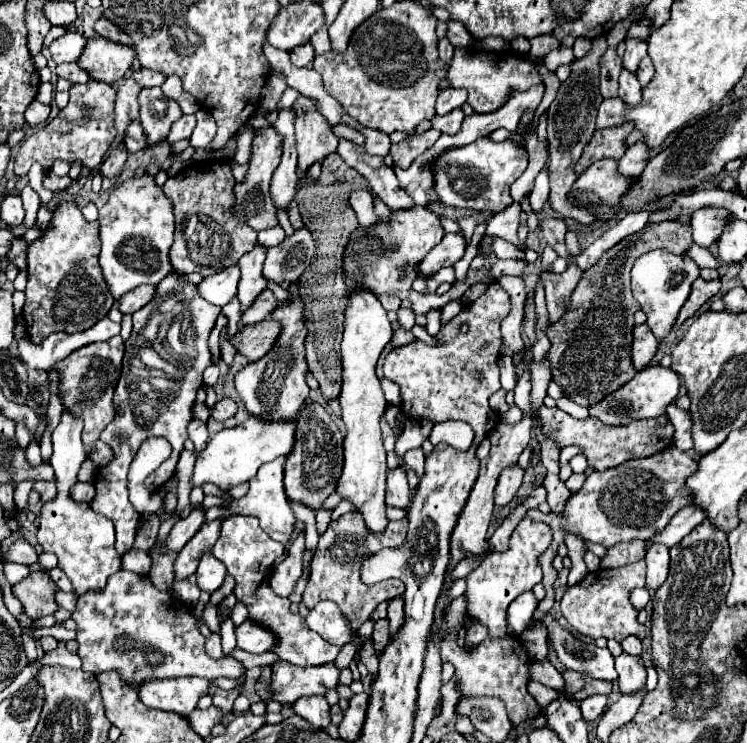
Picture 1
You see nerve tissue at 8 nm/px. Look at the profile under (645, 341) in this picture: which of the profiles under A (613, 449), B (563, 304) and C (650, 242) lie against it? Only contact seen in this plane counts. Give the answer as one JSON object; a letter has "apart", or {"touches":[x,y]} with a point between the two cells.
{"A":"apart","B":"apart","C":{"touches":[629,350]}}

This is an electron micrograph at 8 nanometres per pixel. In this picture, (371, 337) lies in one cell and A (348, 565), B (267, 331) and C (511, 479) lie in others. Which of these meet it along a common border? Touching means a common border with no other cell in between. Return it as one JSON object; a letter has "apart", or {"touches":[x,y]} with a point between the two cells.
{"A":{"touches":[366,524]},"B":"apart","C":"apart"}

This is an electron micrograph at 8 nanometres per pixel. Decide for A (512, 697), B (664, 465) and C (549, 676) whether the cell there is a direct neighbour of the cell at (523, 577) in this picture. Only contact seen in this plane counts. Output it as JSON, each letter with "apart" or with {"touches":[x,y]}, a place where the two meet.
{"A":{"touches":[496,637]},"B":{"touches":[547,547]},"C":"apart"}

